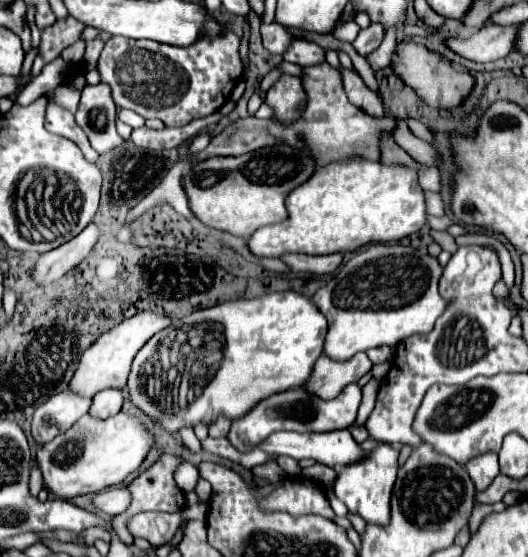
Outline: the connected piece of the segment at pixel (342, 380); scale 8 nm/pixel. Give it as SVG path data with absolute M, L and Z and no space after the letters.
M358 352L344 362L336 362L322 354L320 360L316 360L314 364L314 372L312 378L306 382L306 388L328 400L334 398L344 386L358 382L364 374L370 372L370 368L372 362L368 360L366 352Z

